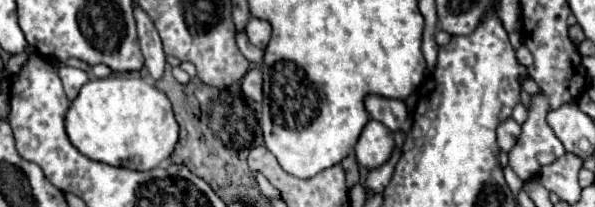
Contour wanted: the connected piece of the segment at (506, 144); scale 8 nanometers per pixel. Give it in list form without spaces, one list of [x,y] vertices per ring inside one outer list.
[[[505,119],[499,127],[497,127],[497,143],[501,151],[511,151],[511,147],[515,145],[515,139],[519,137],[521,125],[515,119]]]

